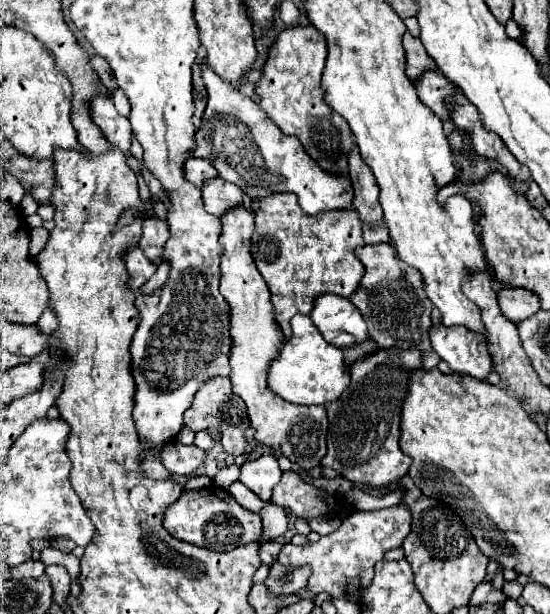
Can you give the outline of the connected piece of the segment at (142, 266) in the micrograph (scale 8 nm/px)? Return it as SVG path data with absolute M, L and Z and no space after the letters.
M135 247L133 251L129 251L125 255L125 265L127 265L127 271L131 275L129 279L129 289L139 289L143 283L149 281L149 277L157 271L157 265L151 263L143 251L139 247Z

